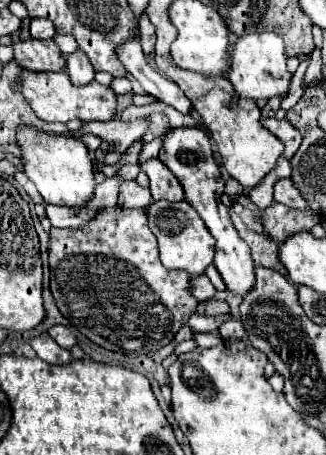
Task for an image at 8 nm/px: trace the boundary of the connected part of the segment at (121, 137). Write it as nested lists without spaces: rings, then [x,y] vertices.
[[[148,117],[136,119],[136,121],[122,121],[122,119],[112,119],[106,123],[84,123],[80,127],[80,133],[94,133],[102,137],[102,141],[108,141],[118,153],[124,153],[134,141],[142,139],[142,135],[148,131]]]

